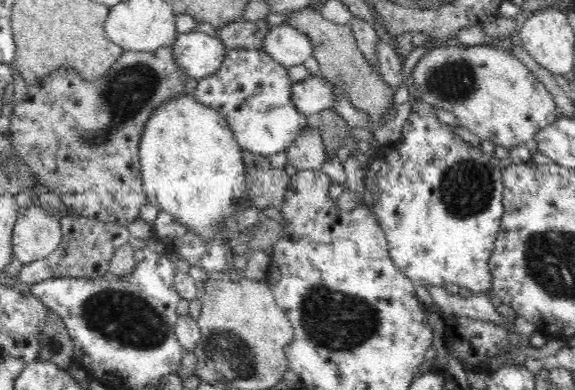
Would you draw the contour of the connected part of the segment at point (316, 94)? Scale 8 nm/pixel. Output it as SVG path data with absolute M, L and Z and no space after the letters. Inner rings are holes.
M320 75L310 76L291 87L294 106L310 119L316 119L320 111L334 107L338 89Z

